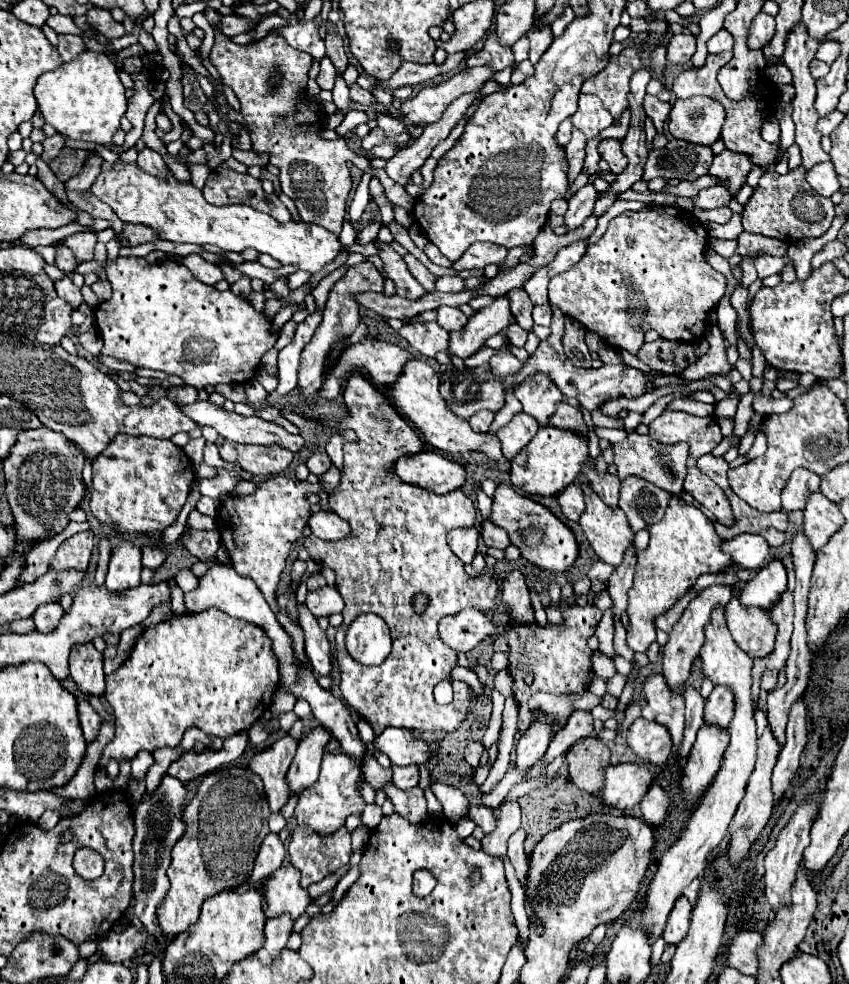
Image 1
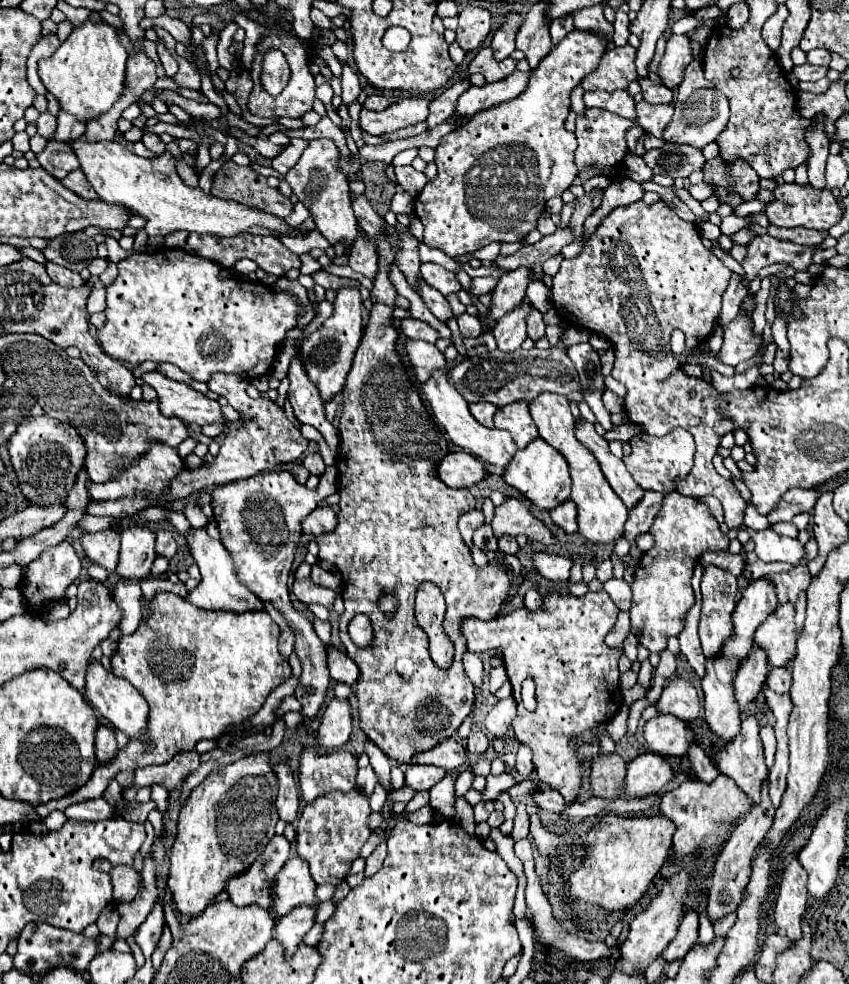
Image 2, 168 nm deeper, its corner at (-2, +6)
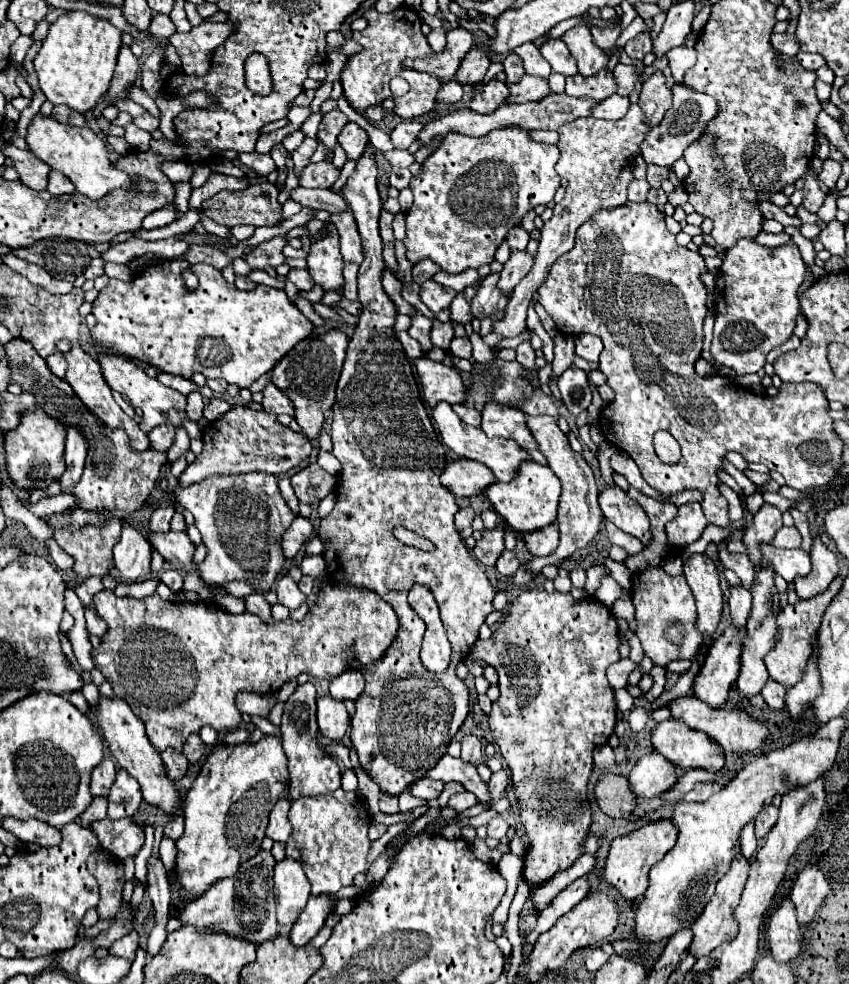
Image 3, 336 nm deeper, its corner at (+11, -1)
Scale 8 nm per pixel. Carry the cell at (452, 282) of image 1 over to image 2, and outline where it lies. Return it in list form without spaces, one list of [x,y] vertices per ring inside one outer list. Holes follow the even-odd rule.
[[[472,278],[472,294],[480,296],[480,294],[486,294],[486,292],[492,292],[496,286],[496,278]]]

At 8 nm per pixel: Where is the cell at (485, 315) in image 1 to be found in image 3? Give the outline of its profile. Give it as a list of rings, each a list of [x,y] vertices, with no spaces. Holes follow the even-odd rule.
[[[511,251],[511,257],[501,271],[499,289],[511,293],[515,285],[529,273],[531,267],[533,267],[533,255],[529,255],[527,251]]]

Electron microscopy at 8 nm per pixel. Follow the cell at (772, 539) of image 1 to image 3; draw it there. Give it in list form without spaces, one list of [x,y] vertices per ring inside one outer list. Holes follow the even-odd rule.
[[[781,527],[773,539],[773,545],[785,549],[797,549],[801,547],[801,533],[795,527]]]

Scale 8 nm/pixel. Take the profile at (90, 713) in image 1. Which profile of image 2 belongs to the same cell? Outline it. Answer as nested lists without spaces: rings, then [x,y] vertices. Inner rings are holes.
[[[98,724],[98,730],[96,730],[96,758],[98,758],[98,762],[112,760],[116,756],[116,752],[118,752],[118,746],[116,746],[112,728]]]

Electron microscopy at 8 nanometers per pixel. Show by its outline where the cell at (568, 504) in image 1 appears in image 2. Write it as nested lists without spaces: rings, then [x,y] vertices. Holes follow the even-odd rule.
[[[568,498],[564,504],[556,506],[556,508],[550,512],[550,516],[552,516],[552,520],[554,520],[560,528],[564,528],[568,534],[572,534],[572,532],[578,530],[576,510],[574,510],[574,502],[570,502],[570,498]]]

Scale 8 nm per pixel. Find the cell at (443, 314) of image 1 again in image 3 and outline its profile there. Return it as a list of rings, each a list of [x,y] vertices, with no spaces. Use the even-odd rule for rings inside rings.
[[[455,337],[451,341],[451,353],[461,359],[471,359],[471,343],[469,337]]]

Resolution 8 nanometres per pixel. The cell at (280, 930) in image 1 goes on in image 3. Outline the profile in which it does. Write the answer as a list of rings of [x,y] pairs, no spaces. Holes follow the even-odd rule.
[[[311,895],[305,911],[299,915],[297,923],[293,925],[293,929],[289,933],[289,941],[295,947],[307,945],[325,925],[325,921],[333,913],[335,905],[337,905],[337,897],[313,897]]]

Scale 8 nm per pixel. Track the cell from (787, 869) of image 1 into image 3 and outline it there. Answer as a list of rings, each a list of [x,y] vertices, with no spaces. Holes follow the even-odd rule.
[[[785,899],[783,905],[769,917],[767,939],[769,939],[769,949],[775,961],[789,963],[799,957],[803,937],[799,931],[795,905],[791,903],[791,899]]]

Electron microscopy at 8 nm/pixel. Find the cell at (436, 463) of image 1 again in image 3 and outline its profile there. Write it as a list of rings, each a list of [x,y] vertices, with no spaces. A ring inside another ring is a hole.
[[[461,459],[447,465],[447,469],[441,475],[441,483],[455,495],[471,497],[481,493],[485,487],[493,485],[497,479],[493,477],[491,469],[483,463]]]

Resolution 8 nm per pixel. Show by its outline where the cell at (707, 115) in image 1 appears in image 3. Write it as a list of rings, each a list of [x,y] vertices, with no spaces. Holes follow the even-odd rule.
[[[677,83],[673,87],[673,105],[665,111],[661,125],[651,129],[641,143],[641,157],[645,159],[645,163],[671,167],[677,159],[683,157],[683,151],[693,141],[697,141],[697,137],[701,137],[703,129],[707,127],[707,123],[713,119],[715,113],[717,113],[717,103],[713,97],[699,93],[699,91],[693,91],[693,89],[687,89],[685,85]]]

